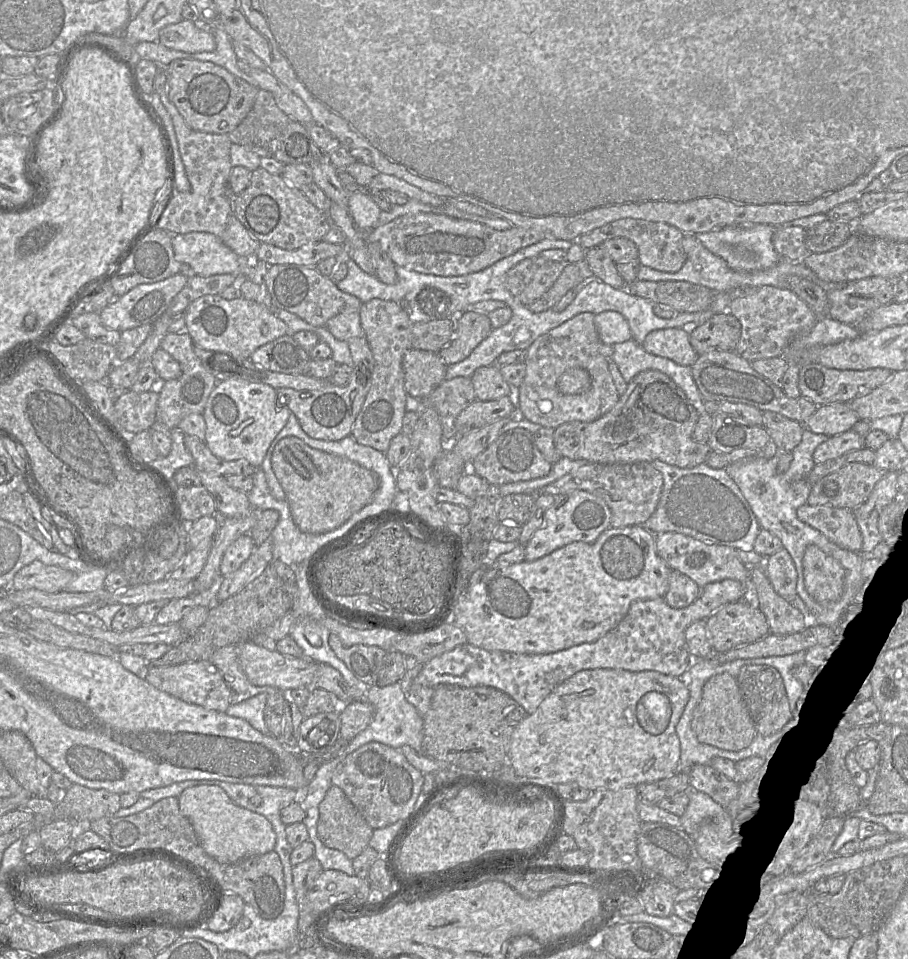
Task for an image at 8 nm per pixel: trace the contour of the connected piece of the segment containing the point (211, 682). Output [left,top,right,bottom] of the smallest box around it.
[143,660,230,712]

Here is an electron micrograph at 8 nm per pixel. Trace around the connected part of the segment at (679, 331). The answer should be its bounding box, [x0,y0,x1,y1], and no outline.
[642,328,699,367]

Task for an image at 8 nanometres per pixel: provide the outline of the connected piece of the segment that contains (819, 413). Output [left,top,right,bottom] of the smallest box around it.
[803,402,860,437]

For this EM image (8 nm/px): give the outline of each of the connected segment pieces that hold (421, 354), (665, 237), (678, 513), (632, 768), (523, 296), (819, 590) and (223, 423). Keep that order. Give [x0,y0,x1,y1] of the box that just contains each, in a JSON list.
[[402,347,447,399],[577,218,686,272],[642,460,760,551],[508,669,690,791],[505,256,567,306],[802,545,845,603],[202,378,290,467]]

